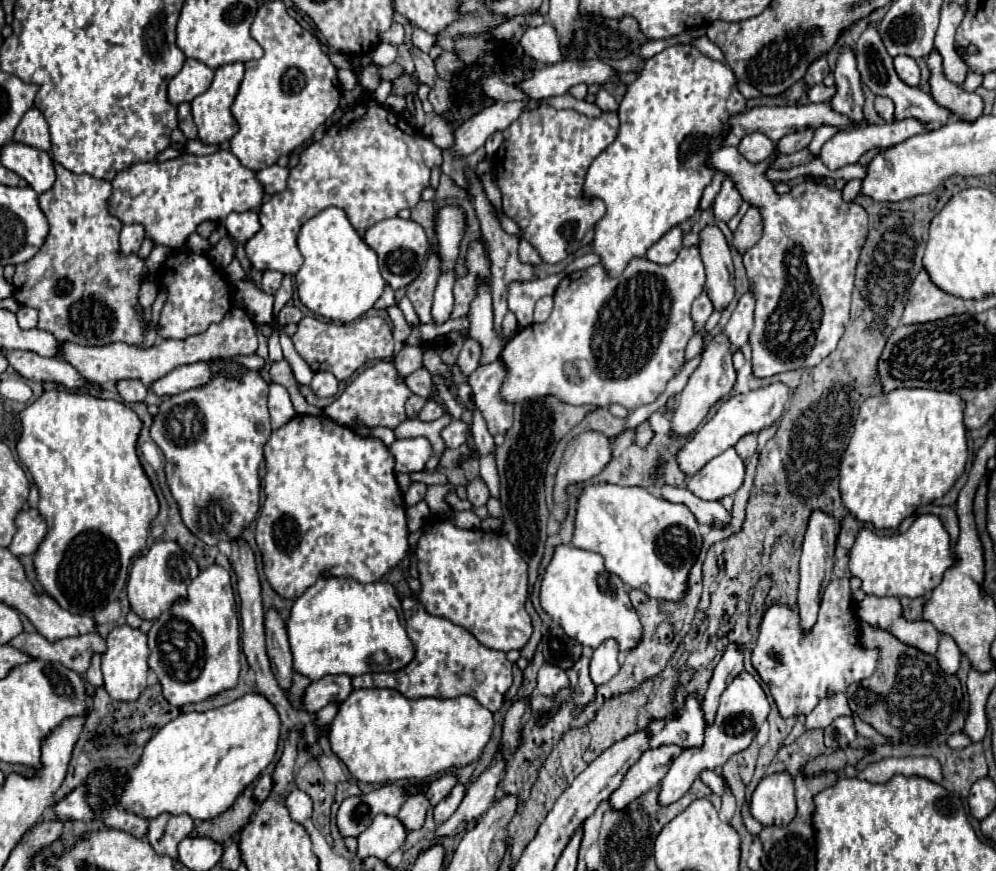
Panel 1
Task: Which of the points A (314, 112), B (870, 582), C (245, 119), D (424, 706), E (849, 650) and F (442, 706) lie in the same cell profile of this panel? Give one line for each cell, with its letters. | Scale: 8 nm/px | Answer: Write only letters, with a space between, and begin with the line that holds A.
A C
B
D F
E

